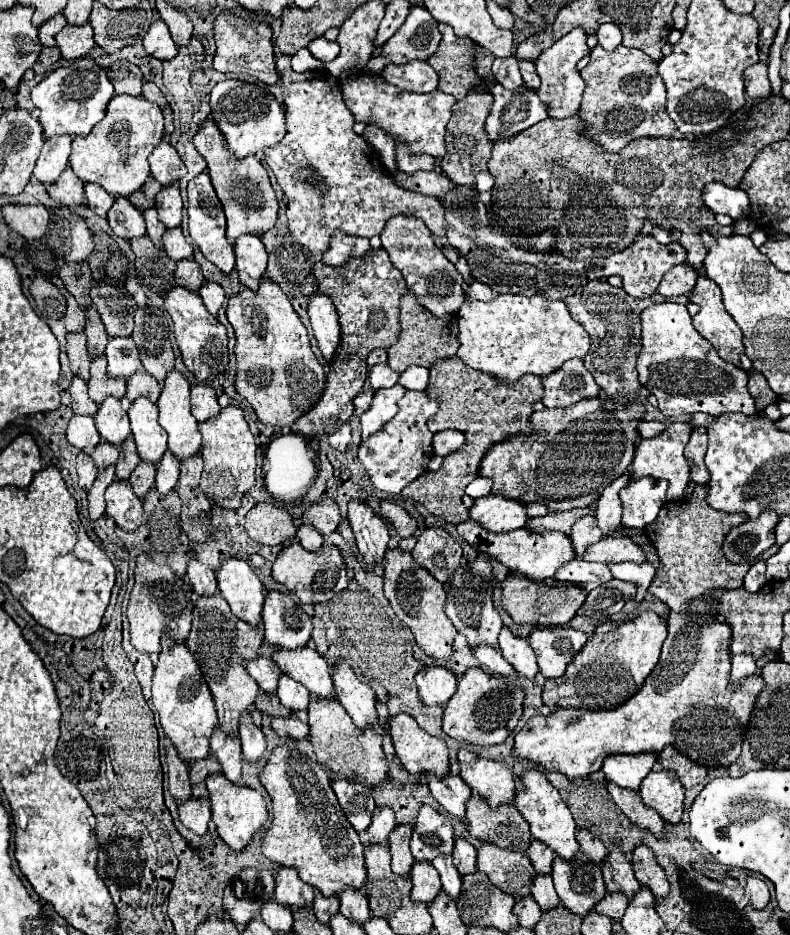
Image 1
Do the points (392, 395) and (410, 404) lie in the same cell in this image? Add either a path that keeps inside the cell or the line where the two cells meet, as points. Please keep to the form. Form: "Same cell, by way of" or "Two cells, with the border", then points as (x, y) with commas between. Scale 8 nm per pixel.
Two cells, with the border (363, 441), (376, 434), (381, 427), (384, 427), (397, 414), (399, 410), (398, 402), (407, 391)

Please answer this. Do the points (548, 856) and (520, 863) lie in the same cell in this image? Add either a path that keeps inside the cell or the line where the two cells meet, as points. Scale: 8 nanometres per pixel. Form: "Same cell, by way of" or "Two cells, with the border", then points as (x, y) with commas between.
Two cells, with the border (527, 853), (527, 855), (530, 857), (530, 860), (532, 861), (532, 866), (534, 866), (534, 868), (536, 869), (537, 874)

